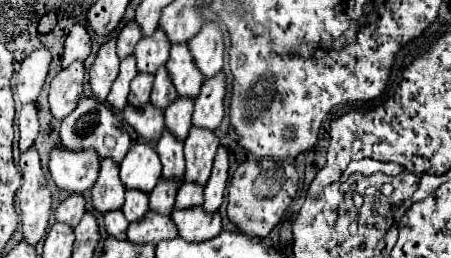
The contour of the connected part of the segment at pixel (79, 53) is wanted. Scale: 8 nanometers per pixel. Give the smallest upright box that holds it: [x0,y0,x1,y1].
[62,26,90,68]

